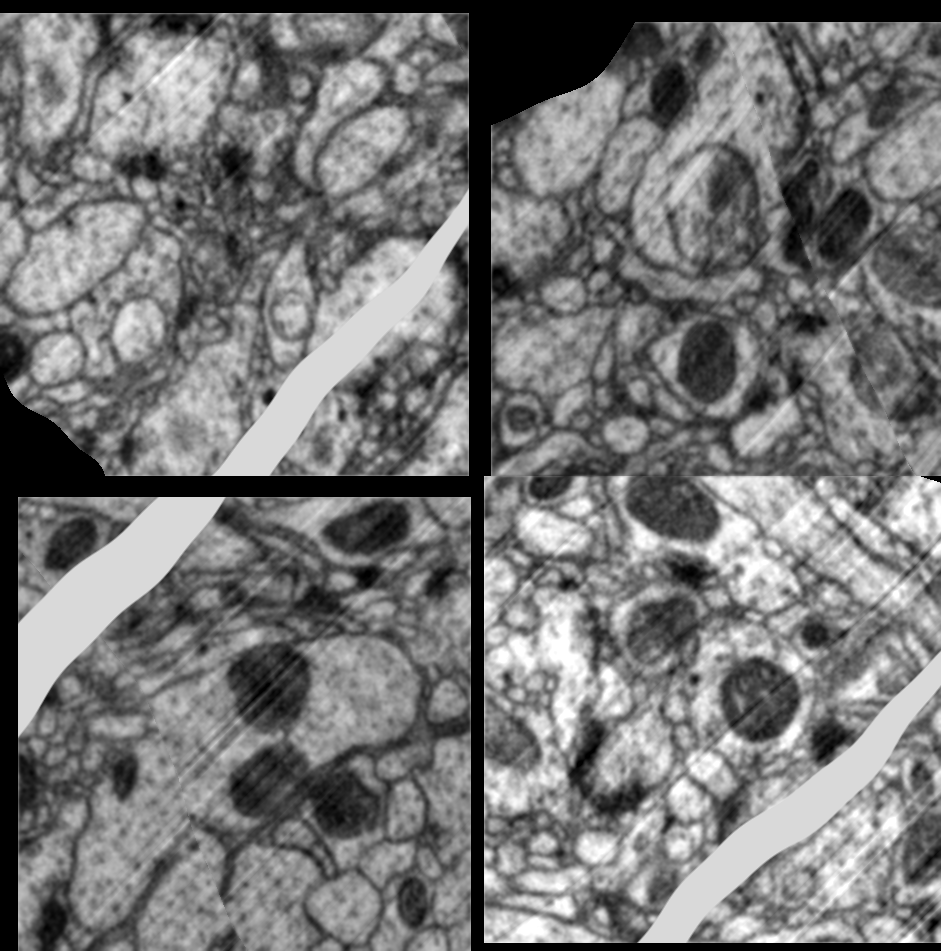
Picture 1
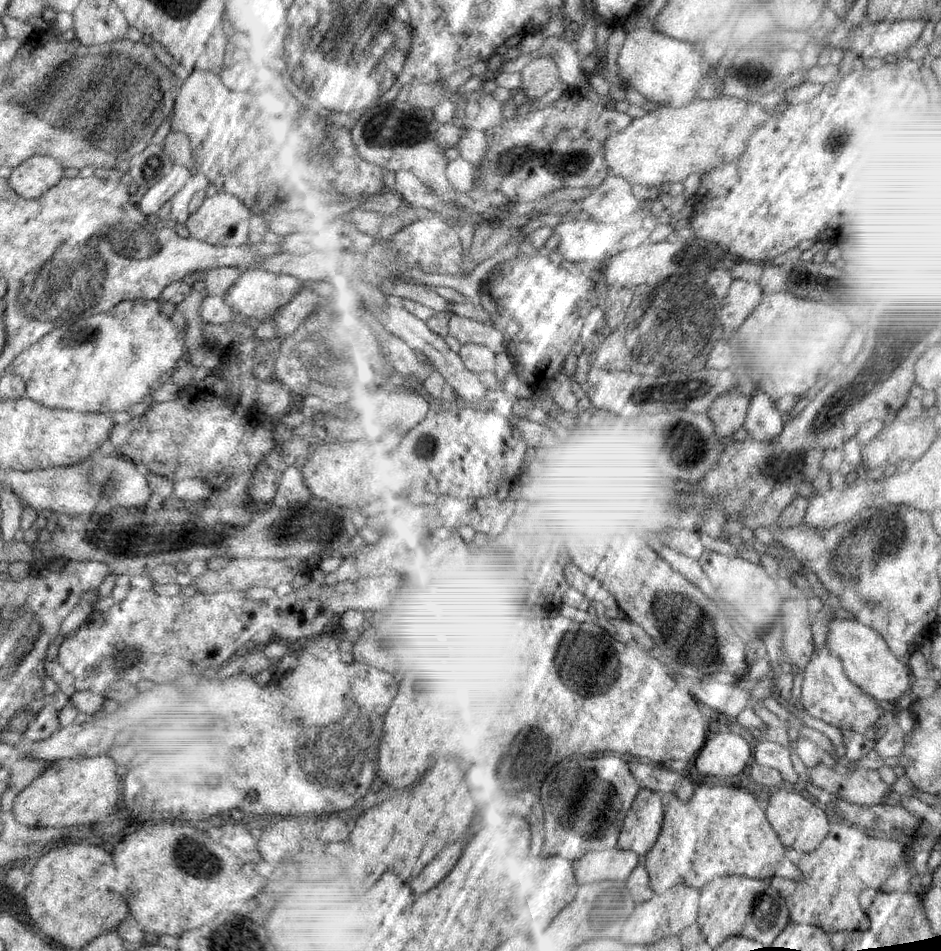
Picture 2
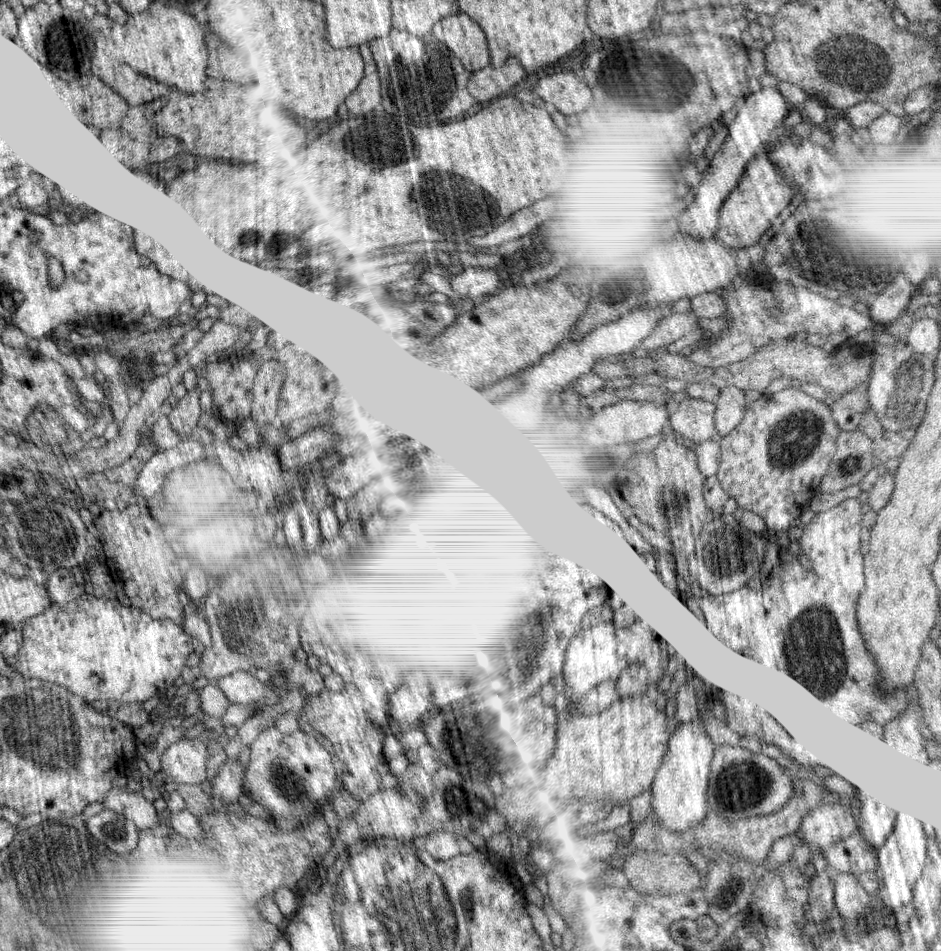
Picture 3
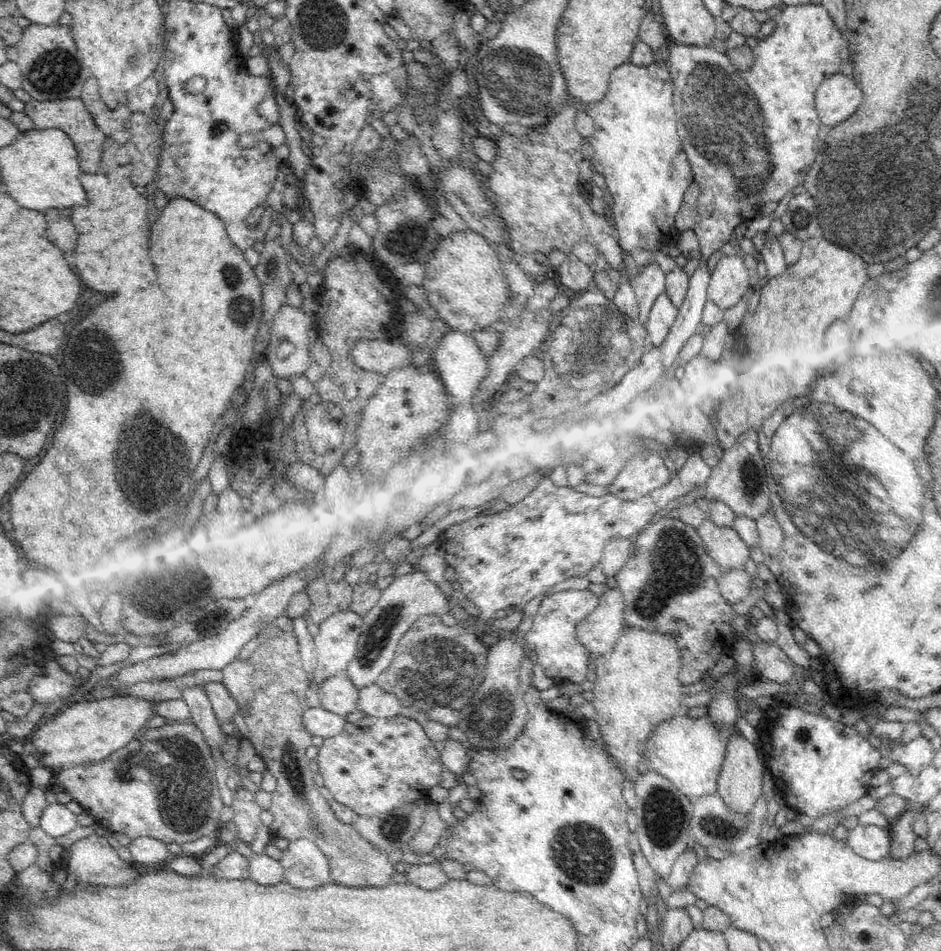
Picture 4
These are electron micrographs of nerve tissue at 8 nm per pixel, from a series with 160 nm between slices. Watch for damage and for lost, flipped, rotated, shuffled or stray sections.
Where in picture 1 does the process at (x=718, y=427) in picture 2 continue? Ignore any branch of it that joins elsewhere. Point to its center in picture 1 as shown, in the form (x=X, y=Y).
(x=687, y=801)

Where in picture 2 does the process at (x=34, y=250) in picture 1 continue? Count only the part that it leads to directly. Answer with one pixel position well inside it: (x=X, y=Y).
(x=22, y=433)

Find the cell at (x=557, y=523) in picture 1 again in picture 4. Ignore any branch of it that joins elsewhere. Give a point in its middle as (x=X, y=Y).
(x=691, y=755)

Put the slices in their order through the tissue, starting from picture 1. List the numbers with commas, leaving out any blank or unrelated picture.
1, 3, 4, 2

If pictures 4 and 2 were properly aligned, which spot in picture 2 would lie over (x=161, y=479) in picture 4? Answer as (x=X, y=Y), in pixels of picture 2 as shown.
(x=589, y=648)

